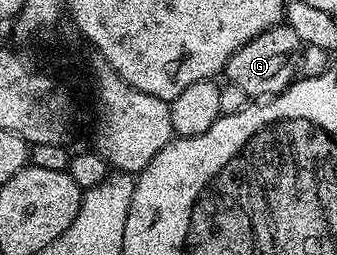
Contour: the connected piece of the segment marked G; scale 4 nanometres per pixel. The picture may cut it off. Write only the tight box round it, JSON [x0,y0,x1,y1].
[225,22,301,98]

